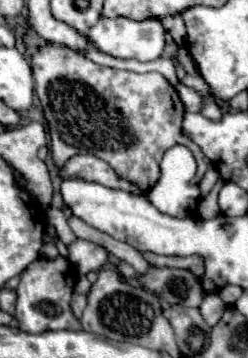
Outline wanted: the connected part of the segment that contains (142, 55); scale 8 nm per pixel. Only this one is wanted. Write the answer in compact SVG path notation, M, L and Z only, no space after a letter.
M100 18L96 22L96 26L92 26L88 30L88 40L102 52L116 56L116 58L136 58L140 62L148 62L148 60L156 60L160 58L162 50L164 50L164 28L156 18L148 18L148 20L130 20L130 18Z

